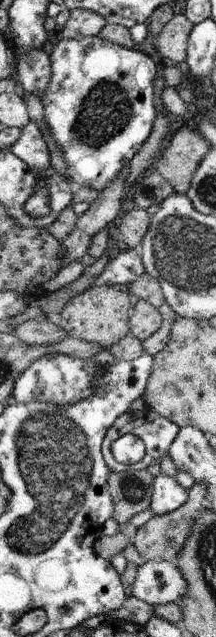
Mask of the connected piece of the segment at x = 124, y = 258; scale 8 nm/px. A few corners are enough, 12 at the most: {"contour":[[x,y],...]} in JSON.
{"contour":[[140,249],[118,252],[92,285],[128,288],[145,268]]}

